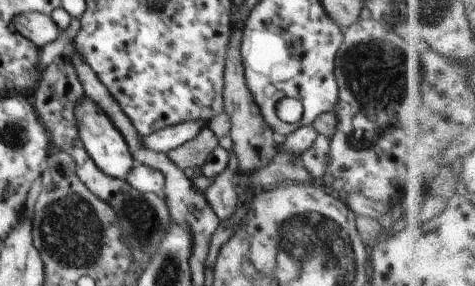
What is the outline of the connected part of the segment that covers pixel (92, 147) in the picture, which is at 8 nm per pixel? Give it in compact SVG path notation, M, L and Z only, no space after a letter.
M83 95L83 101L75 105L75 119L77 119L77 127L85 151L91 156L95 165L103 173L125 180L134 165L134 159L127 142L123 139L123 135L119 133L119 129L110 121L109 115L105 115L105 111L101 111L97 103L93 103L91 99L87 99Z

